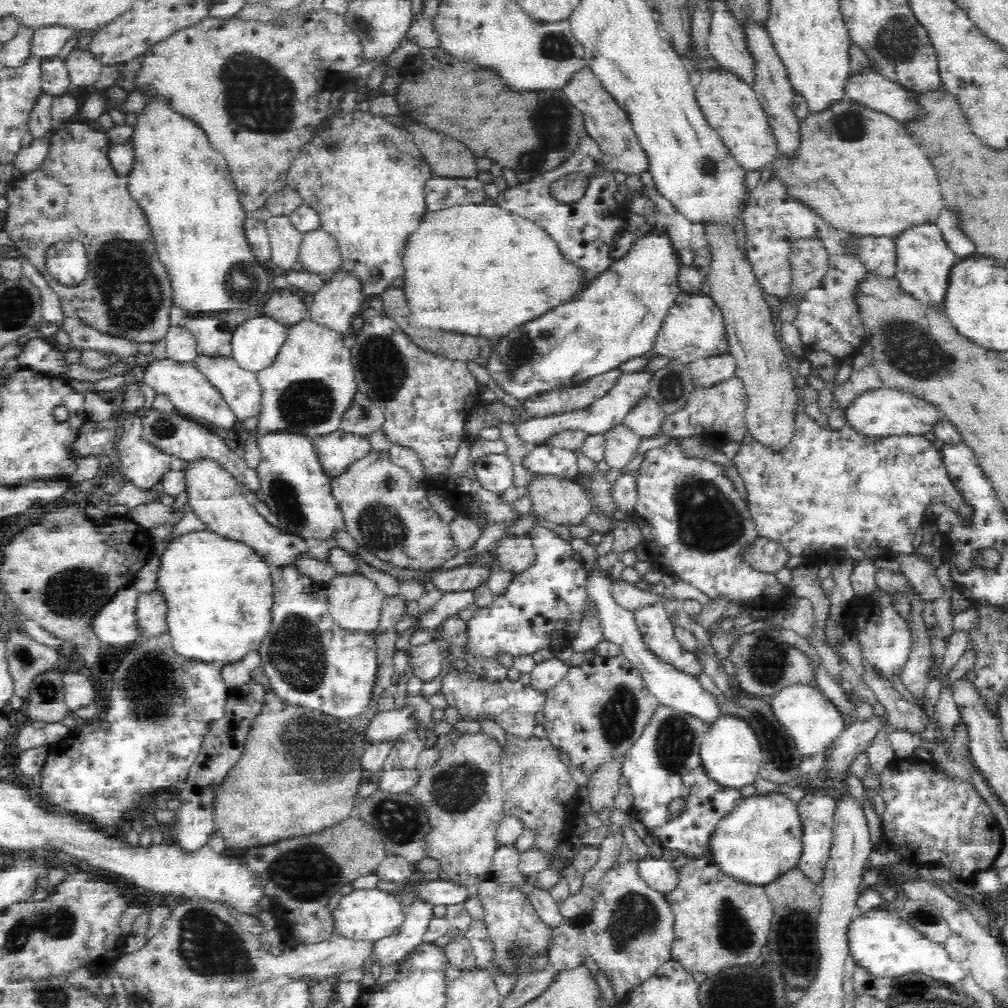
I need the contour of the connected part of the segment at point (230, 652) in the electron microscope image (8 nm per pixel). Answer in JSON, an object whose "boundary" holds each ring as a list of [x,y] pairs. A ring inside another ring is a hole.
{"boundary":[[[210,531],[198,532],[198,534],[188,534],[180,539],[176,538],[169,543],[167,549],[161,556],[161,565],[157,576],[157,586],[164,591],[166,599],[168,599],[167,625],[168,632],[171,636],[171,643],[175,651],[186,658],[194,658],[194,660],[204,660],[204,662],[222,662],[222,664],[232,664],[242,660],[248,652],[258,650],[260,643],[264,640],[264,636],[268,634],[270,624],[272,622],[271,607],[272,607],[272,579],[270,576],[272,569],[269,568],[266,561],[258,556],[252,548],[244,543],[232,540],[226,540],[213,534]]]}

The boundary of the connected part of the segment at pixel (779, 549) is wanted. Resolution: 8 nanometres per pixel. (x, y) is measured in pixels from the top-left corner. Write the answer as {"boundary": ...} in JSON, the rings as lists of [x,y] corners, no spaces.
{"boundary":[[[759,537],[754,544],[746,550],[746,559],[751,565],[763,573],[775,573],[787,566],[790,554],[784,546],[770,541],[768,538]]]}

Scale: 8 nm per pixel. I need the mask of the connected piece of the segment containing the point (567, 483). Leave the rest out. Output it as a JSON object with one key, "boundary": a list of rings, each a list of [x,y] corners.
{"boundary":[[[536,474],[529,491],[533,511],[552,524],[568,527],[584,525],[585,518],[595,510],[587,488],[575,480]]]}

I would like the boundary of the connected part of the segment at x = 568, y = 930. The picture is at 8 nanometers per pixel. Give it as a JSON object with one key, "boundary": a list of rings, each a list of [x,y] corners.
{"boundary":[[[626,857],[600,876],[593,890],[592,909],[580,917],[563,918],[560,926],[552,927],[551,935],[549,970],[565,973],[584,968],[586,958],[592,958],[597,971],[608,980],[613,999],[622,1004],[636,987],[674,959],[675,912],[666,895],[650,888],[640,876],[639,862]]]}

